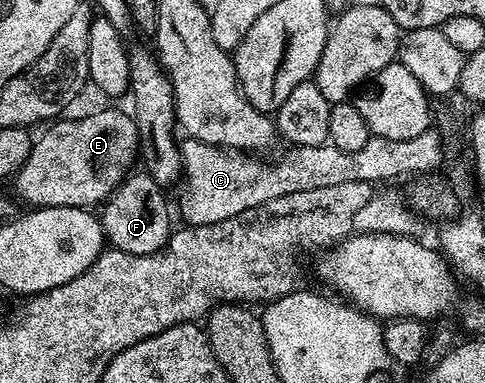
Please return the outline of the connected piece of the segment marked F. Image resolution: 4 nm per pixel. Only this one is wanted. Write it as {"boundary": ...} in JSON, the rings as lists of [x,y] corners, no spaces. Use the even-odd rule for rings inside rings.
{"boundary":[[[131,174],[107,197],[101,208],[101,223],[106,243],[125,254],[153,254],[160,252],[171,238],[173,223],[167,209],[164,189],[152,176]]]}

